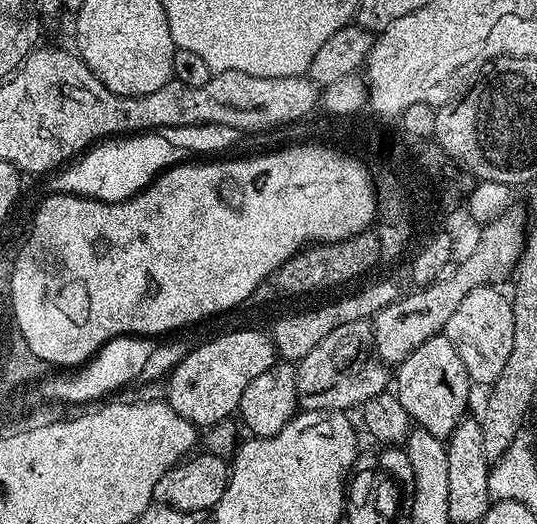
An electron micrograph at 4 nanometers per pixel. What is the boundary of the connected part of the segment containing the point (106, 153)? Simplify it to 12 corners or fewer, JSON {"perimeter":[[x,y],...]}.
{"perimeter":[[157,132],[90,147],[52,193],[123,202],[186,163]]}

